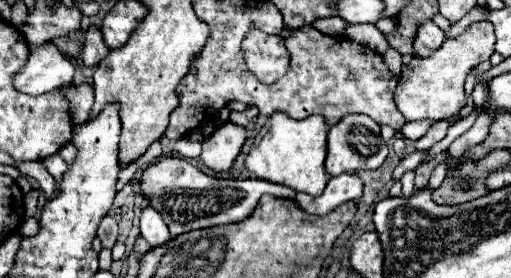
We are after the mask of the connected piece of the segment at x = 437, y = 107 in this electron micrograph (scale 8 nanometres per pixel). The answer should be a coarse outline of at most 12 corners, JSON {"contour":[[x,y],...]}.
{"contour":[[472,23],[402,67],[406,121],[442,121],[466,105],[468,73],[494,53],[494,27]]}

